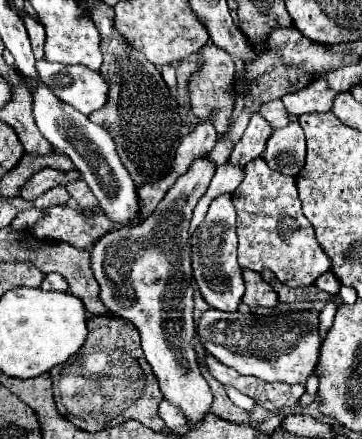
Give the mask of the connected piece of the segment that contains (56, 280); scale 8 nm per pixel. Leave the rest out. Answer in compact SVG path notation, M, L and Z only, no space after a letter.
M48 273L48 275L44 277L40 289L44 289L44 291L68 291L68 285L66 285L66 281L64 281L62 275L58 275L58 273Z

